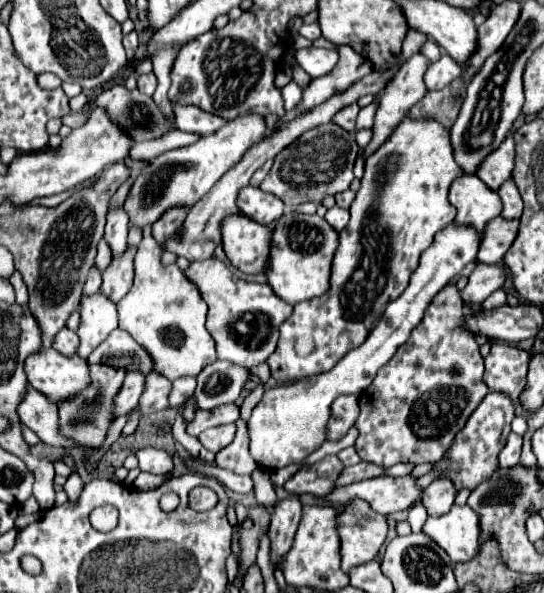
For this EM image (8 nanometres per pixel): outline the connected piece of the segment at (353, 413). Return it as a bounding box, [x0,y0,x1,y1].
[327,395,359,441]

